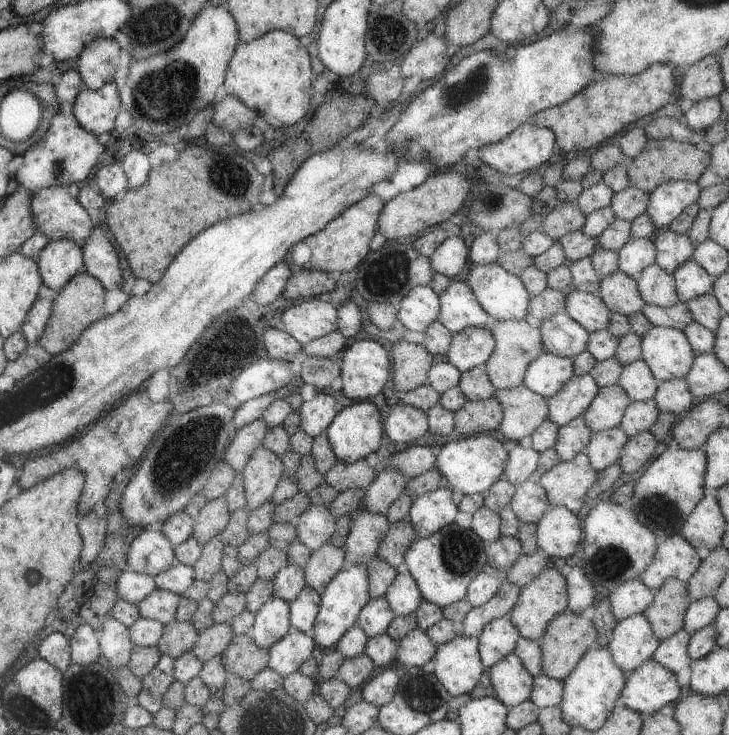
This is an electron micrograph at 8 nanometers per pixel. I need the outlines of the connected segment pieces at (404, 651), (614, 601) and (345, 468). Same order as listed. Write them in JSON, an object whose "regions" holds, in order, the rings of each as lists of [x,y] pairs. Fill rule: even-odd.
{"regions":[[[[415,627],[396,643],[396,659],[400,667],[421,667],[435,654],[436,647],[425,631]]],[[[638,578],[625,581],[608,594],[611,614],[616,621],[620,621],[625,617],[642,613],[656,592],[657,589],[647,588]]],[[[361,459],[352,463],[336,461],[323,476],[324,482],[338,493],[345,489],[364,490],[376,473],[367,465],[365,459]]]]}

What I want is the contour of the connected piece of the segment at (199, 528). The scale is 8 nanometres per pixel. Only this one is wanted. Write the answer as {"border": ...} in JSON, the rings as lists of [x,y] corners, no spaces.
{"border":[[[217,497],[207,501],[194,516],[192,537],[200,544],[204,544],[224,527],[230,512],[225,499]]]}

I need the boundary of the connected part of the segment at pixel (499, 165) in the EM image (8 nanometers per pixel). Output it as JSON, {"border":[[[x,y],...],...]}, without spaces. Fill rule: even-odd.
{"border":[[[530,121],[521,123],[515,130],[512,130],[505,138],[491,143],[477,150],[477,158],[485,166],[502,172],[503,174],[519,174],[523,170],[533,171],[539,164],[547,164],[548,158],[555,151],[555,137],[552,130],[545,127],[535,126]]]}

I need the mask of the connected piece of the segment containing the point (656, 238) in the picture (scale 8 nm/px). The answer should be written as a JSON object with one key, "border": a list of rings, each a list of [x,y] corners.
{"border":[[[656,229],[651,238],[654,244],[654,263],[667,272],[672,272],[690,259],[694,246],[686,234],[680,235],[671,229]]]}

